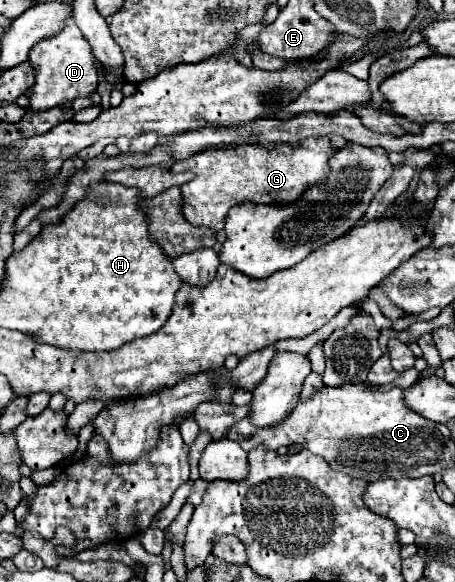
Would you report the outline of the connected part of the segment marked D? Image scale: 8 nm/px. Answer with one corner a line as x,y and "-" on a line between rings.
68,16
64,20
64,26
56,36
38,40
28,60
36,68
36,84
32,86
30,96
32,110
48,110
78,96
90,96
98,88
98,66
94,62
94,52
76,26
74,16

